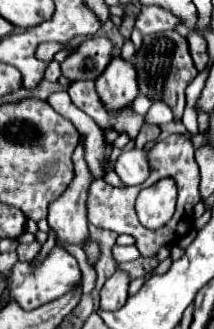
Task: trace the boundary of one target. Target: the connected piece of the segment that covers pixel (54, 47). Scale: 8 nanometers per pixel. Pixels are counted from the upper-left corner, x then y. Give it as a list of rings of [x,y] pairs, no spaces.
[[[42,43],[42,45],[38,47],[38,59],[52,61],[54,53],[58,53],[62,47],[66,47],[66,45],[62,45],[62,43]]]

